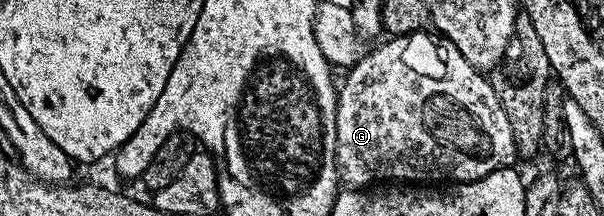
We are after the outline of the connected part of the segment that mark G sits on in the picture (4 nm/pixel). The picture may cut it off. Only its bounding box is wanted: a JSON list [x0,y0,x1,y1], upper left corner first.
[336,32,518,188]

